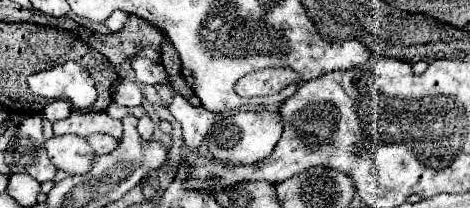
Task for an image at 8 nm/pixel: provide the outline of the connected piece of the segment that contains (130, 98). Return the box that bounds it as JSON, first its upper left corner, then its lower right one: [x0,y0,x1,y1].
[113,76,141,108]

